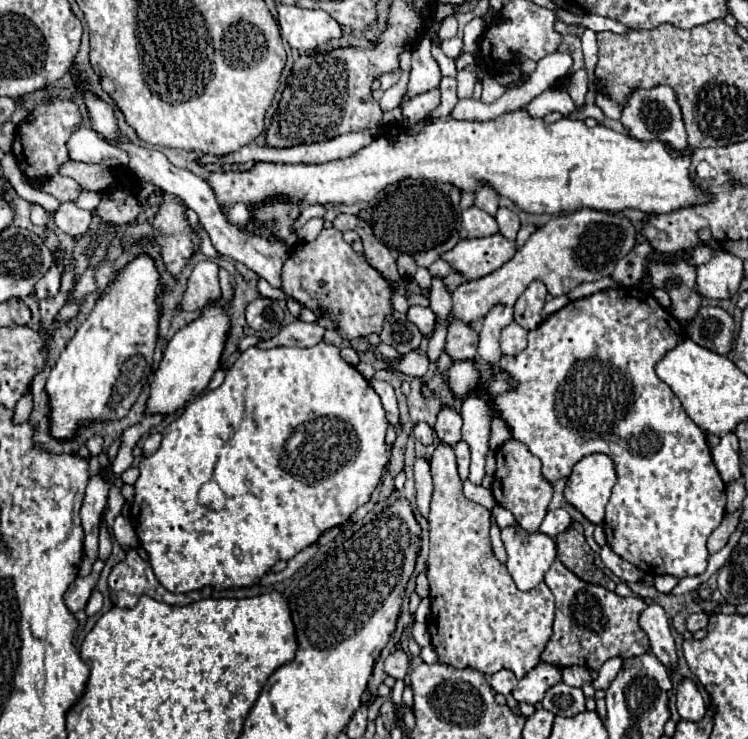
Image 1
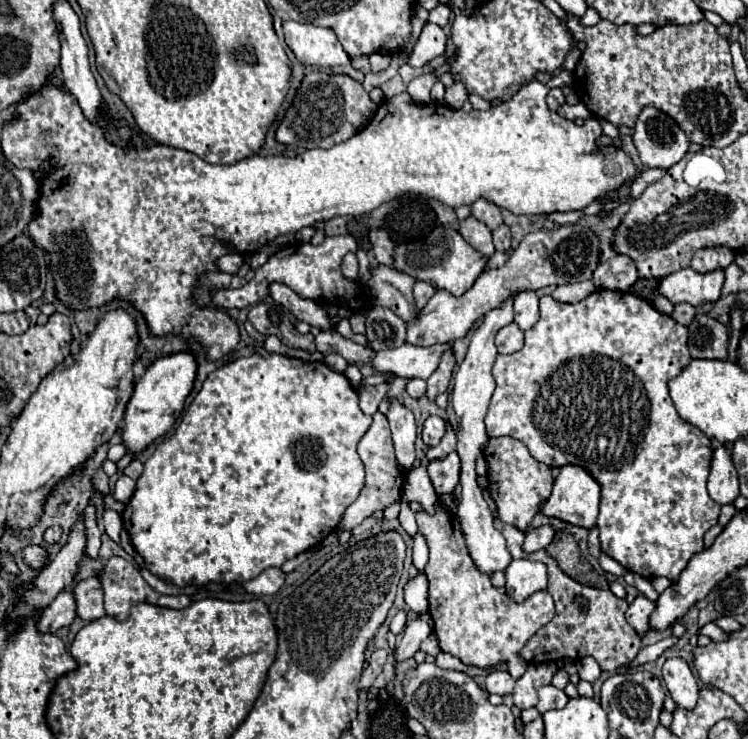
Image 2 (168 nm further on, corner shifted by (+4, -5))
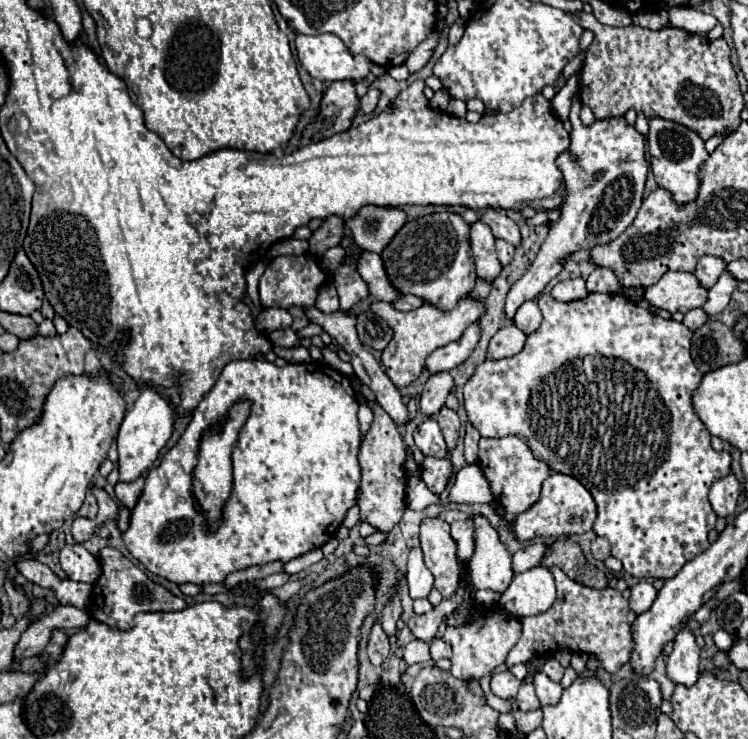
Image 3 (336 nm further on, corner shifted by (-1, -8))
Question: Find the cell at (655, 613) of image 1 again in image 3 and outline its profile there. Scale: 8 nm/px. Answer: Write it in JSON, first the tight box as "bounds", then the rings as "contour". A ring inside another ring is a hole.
{"bounds":[629,582,657,614],"contour":[[[639,582],[631,588],[631,598],[629,598],[631,610],[635,614],[643,614],[653,606],[655,598],[657,598],[657,590],[649,582]]]}

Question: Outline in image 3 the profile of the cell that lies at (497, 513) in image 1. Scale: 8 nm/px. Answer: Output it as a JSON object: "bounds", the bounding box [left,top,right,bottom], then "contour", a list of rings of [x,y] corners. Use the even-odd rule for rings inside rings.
{"bounds":[505,566,637,674],"contour":[[[553,566],[551,572],[557,584],[557,600],[547,612],[523,618],[523,636],[509,652],[505,662],[507,668],[527,664],[533,658],[547,658],[557,650],[571,650],[595,654],[609,674],[617,674],[619,668],[631,660],[631,624],[635,622],[637,614],[631,612],[629,602],[615,588],[587,588],[567,578],[567,574],[557,566]]]}

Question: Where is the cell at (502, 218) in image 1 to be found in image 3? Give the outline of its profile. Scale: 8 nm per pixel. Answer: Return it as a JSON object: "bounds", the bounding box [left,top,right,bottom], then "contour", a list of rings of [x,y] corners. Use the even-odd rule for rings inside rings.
{"bounds":[497,240,513,264],"contour":[[[497,240],[497,256],[501,264],[509,264],[511,256],[513,256],[513,244],[505,242],[505,240]]]}

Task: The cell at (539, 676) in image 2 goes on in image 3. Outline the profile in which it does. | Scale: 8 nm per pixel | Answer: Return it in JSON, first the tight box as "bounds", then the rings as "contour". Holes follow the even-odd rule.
{"bounds":[515,680,541,710],"contour":[[[525,680],[519,686],[519,692],[515,696],[515,704],[519,706],[519,710],[537,710],[537,708],[541,708],[539,698],[535,694],[535,684],[531,680]]]}

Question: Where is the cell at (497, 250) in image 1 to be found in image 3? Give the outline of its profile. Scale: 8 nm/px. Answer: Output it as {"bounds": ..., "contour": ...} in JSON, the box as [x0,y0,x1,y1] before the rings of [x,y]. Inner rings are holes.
{"bounds":[381,214,477,308],"contour":[[[429,214],[407,222],[381,254],[391,284],[401,294],[415,294],[429,304],[455,308],[477,280],[475,262],[469,246],[469,226],[459,214]]]}

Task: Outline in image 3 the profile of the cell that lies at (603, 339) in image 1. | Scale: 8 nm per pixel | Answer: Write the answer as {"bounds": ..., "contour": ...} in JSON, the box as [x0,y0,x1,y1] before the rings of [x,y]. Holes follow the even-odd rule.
{"bounds":[463,294,731,580],"contour":[[[541,294],[537,300],[541,312],[543,312],[543,322],[541,326],[527,336],[525,348],[511,358],[501,358],[501,360],[485,360],[471,380],[465,384],[463,394],[465,394],[465,410],[469,416],[469,422],[479,430],[481,436],[485,438],[503,438],[503,436],[517,436],[521,438],[533,452],[537,460],[543,460],[551,470],[569,474],[577,478],[595,498],[597,502],[597,520],[595,520],[595,534],[603,536],[611,542],[611,556],[619,558],[623,562],[623,570],[635,578],[645,578],[645,580],[655,580],[655,578],[673,578],[691,558],[701,554],[703,550],[709,548],[707,534],[711,528],[715,528],[717,514],[713,512],[709,504],[709,488],[715,480],[727,476],[731,472],[731,456],[727,452],[715,452],[711,448],[711,434],[703,426],[703,422],[697,418],[691,406],[691,392],[699,386],[701,372],[691,360],[689,348],[691,348],[691,330],[675,320],[665,320],[629,298],[621,294],[589,294],[583,300],[573,300],[573,302],[557,302],[551,298],[551,294]]]}

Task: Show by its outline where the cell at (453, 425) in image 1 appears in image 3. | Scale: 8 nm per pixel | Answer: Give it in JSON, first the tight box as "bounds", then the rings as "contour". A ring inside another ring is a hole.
{"bounds":[415,418,449,458],"contour":[[[429,418],[431,422],[423,422],[417,432],[415,432],[415,444],[417,448],[425,454],[425,456],[435,456],[435,458],[443,458],[449,454],[445,442],[443,442],[443,432],[439,428],[439,424]]]}

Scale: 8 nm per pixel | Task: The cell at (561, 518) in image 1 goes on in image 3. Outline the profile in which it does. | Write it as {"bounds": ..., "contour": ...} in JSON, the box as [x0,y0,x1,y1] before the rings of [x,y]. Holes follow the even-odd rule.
{"bounds":[513,542,547,574],"contour":[[[535,542],[535,544],[529,544],[529,546],[521,548],[521,550],[517,550],[517,552],[513,554],[513,568],[515,568],[515,574],[539,566],[541,560],[543,560],[545,550],[547,550],[547,546],[541,544],[541,542]]]}

